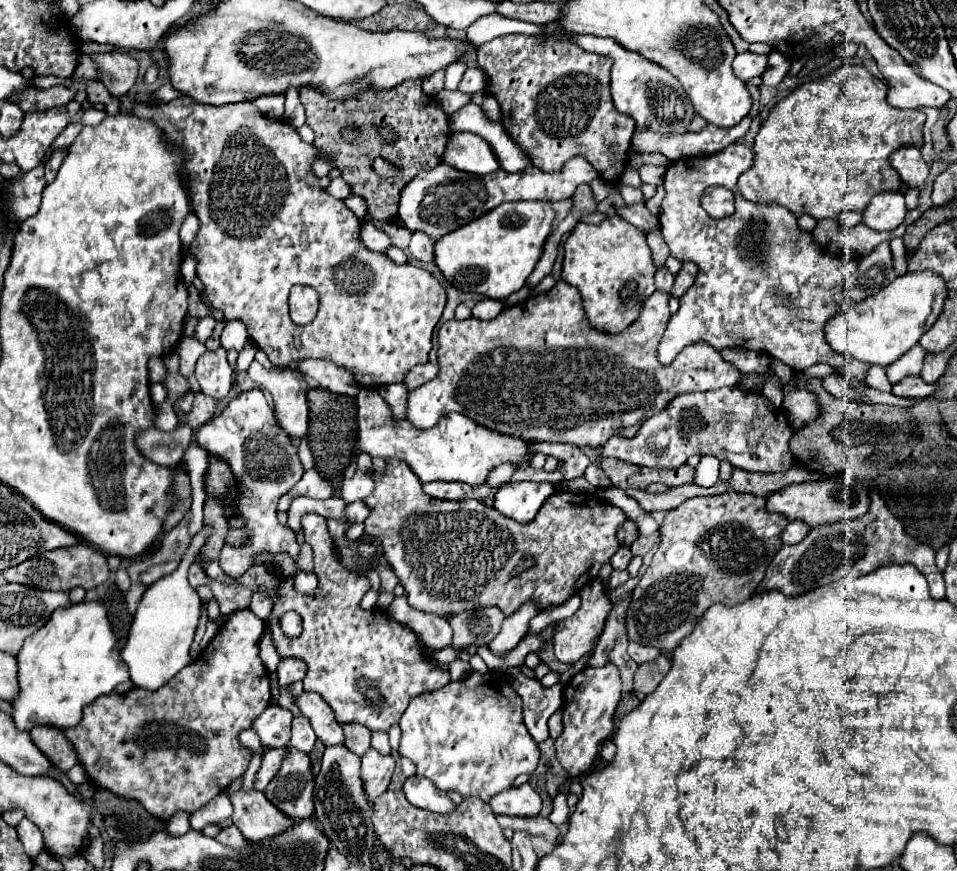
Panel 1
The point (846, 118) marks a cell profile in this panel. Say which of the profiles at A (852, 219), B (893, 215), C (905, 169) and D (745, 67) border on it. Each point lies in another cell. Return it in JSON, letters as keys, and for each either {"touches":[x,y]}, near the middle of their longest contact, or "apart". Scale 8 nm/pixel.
{"A":{"touches":[848,210]},"B":{"touches":[876,193]},"C":{"touches":[898,151]},"D":"apart"}

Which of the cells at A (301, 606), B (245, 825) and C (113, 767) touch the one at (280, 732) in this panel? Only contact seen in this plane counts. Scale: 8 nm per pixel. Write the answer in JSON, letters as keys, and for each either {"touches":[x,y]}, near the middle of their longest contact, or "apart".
{"A":"apart","B":"apart","C":{"touches":[257,716]}}

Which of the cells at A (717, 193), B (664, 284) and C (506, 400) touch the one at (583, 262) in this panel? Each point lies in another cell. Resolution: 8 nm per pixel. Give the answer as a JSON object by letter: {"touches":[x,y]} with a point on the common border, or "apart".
{"A":"apart","B":{"touches":[654,281]},"C":{"touches":[586,313]}}

